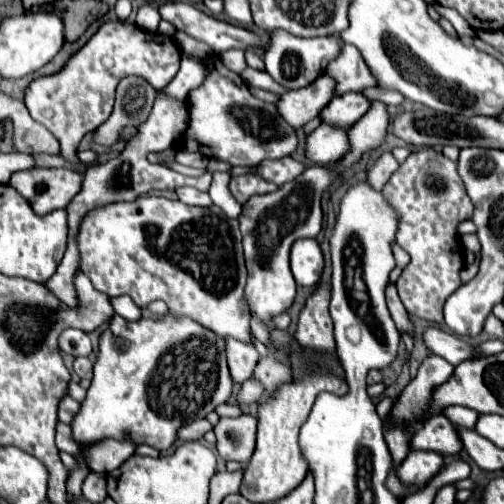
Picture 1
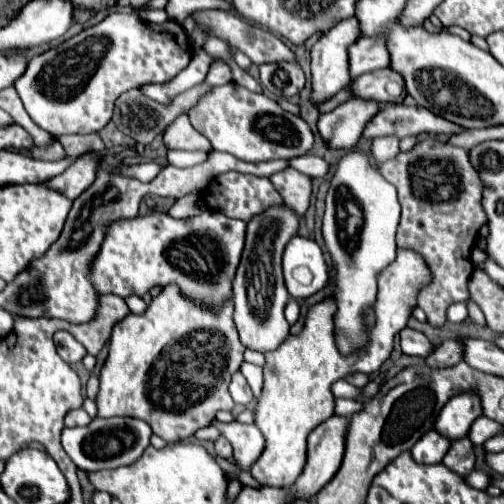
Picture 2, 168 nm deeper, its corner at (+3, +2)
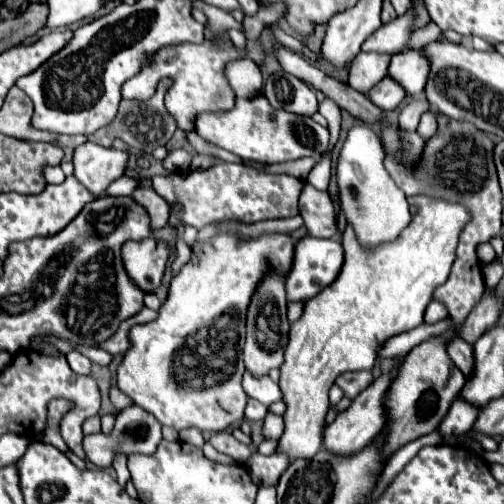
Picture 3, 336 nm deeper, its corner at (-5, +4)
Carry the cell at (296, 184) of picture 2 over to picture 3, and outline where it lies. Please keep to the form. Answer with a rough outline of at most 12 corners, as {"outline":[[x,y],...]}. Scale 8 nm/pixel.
{"outline":[[308,181],[300,215],[312,237],[338,235],[330,195]]}

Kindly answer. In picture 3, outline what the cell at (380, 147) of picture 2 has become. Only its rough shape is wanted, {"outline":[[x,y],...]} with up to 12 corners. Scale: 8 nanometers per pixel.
{"outline":[[416,97],[400,113],[400,129],[416,131],[428,101]]}

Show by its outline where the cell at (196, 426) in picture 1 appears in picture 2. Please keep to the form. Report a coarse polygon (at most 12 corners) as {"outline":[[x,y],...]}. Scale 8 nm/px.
{"outline":[[214,425],[232,443],[236,465],[250,465],[264,451],[256,425]]}

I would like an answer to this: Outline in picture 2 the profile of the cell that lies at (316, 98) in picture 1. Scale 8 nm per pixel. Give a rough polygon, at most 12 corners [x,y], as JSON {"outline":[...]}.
{"outline":[[356,17],[338,21],[312,47],[312,101],[350,85],[348,47]]}

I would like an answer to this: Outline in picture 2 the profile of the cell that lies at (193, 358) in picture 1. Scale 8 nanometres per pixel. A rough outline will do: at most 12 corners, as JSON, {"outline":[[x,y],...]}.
{"outline":[[166,285],[110,337],[98,417],[168,443],[232,411],[244,345]]}

